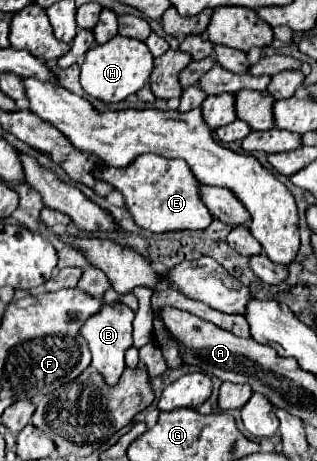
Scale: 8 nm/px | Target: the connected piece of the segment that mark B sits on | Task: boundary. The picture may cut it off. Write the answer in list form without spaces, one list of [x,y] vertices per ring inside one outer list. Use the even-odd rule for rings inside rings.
[[[116,302],[116,304],[102,304],[100,312],[96,312],[92,318],[86,320],[86,324],[82,326],[80,330],[80,336],[88,342],[88,348],[92,352],[92,368],[98,370],[104,380],[108,382],[108,386],[116,384],[124,370],[124,352],[132,346],[132,320],[134,320],[134,312],[122,304],[122,302]]]

